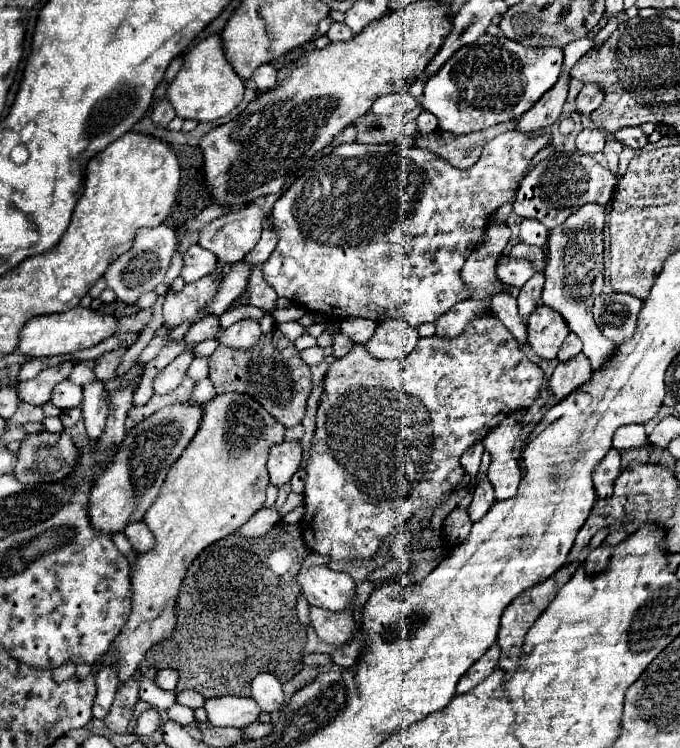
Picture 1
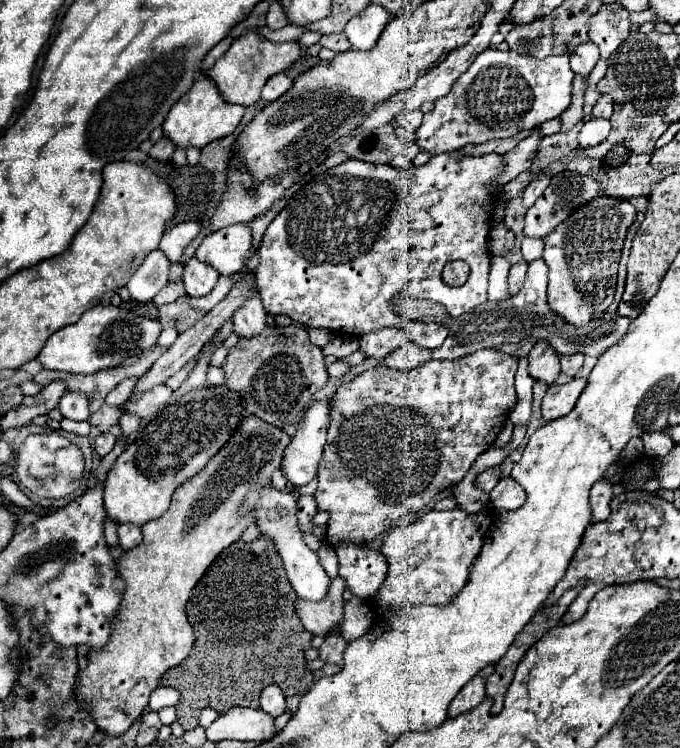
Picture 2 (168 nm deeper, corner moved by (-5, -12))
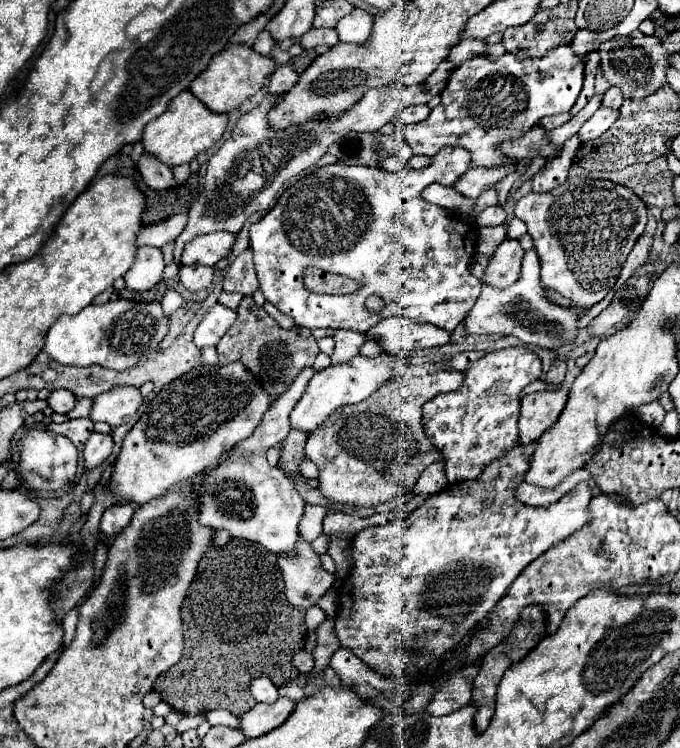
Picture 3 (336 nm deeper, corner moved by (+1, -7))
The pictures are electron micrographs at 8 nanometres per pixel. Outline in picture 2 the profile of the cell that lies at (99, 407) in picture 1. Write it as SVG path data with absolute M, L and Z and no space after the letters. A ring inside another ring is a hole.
M104 432L94 440L94 450L98 456L106 456L114 448L114 444L116 444L116 438L110 432Z

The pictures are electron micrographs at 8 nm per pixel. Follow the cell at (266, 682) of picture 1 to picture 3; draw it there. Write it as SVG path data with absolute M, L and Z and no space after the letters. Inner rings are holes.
M258 677L250 685L250 693L260 703L272 703L278 699L278 687L268 677Z

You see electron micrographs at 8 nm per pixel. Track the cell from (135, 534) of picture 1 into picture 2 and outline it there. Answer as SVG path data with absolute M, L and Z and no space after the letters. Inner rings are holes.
M126 524L118 526L118 536L120 536L120 544L126 552L136 548L138 544L142 544L142 530L136 526L126 526Z

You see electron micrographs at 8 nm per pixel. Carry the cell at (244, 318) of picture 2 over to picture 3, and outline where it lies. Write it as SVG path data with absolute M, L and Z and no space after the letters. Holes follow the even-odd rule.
M252 249L242 251L228 267L222 285L226 291L240 291L242 295L252 295L258 289L258 279L252 263Z

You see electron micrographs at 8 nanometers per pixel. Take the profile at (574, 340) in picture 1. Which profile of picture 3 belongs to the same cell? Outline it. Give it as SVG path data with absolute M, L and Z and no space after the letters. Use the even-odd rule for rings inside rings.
M556 361L550 367L550 371L542 377L542 381L546 381L548 383L548 389L552 389L554 385L558 385L558 383L564 381L564 373L566 373L566 363L564 361Z

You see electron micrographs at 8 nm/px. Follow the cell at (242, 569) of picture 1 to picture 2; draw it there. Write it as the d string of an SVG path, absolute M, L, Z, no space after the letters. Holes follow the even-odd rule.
M266 536L254 542L236 542L228 546L204 572L200 582L196 584L188 606L188 622L194 628L196 642L188 654L188 658L178 664L178 668L170 668L166 676L162 676L160 686L172 686L180 690L180 700L174 706L178 712L178 722L184 730L192 730L198 726L200 710L210 706L216 712L224 712L234 706L258 708L260 692L276 684L282 688L284 696L304 694L310 690L314 676L306 666L304 650L310 648L312 634L302 628L302 620L298 620L296 612L296 594L286 580L286 572L282 568L282 558L278 550L274 550L274 542Z

